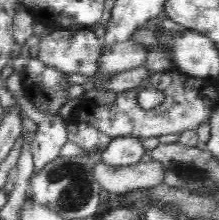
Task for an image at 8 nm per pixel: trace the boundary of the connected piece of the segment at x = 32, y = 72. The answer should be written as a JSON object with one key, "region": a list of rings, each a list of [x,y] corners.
{"region":[[[30,58],[21,74],[24,94],[37,110],[57,115],[62,105],[70,101],[67,89],[71,83],[56,67],[47,65],[39,58]]]}

